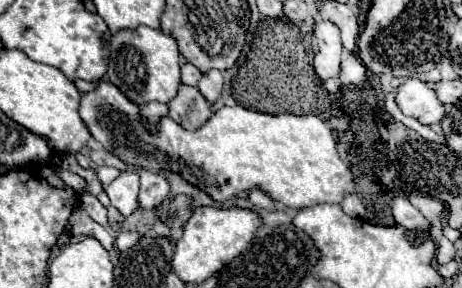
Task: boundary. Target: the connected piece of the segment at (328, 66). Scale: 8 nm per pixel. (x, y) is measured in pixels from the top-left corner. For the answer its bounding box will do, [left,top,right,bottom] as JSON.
[313,19,343,81]

